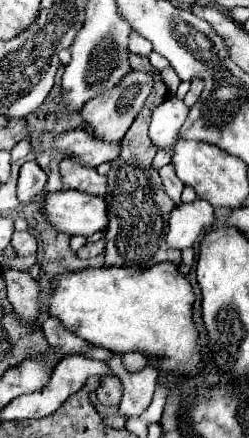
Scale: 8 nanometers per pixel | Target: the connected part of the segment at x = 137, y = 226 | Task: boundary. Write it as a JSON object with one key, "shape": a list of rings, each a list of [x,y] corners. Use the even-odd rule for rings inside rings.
{"shape":[[[155,74],[155,86],[149,98],[145,100],[143,110],[137,114],[131,130],[121,140],[121,154],[111,162],[111,170],[107,174],[107,212],[109,212],[109,226],[105,234],[105,264],[107,266],[121,266],[121,268],[151,268],[159,262],[173,262],[181,264],[181,252],[171,250],[165,244],[167,236],[167,220],[169,212],[175,208],[175,202],[165,194],[159,172],[151,168],[151,160],[157,148],[151,144],[147,128],[151,122],[151,112],[167,98],[167,86]]]}

